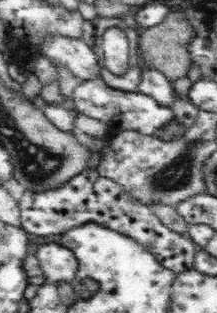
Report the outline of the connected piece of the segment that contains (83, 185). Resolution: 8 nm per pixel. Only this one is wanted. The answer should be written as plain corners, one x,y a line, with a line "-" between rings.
97,169
83,170
59,189
41,193
25,192
18,201
18,206
20,223
29,233
40,236
59,235
85,223
96,223
132,237
137,243
147,247
163,267
176,274
193,269
193,261
198,255
197,245
186,234
167,228
148,205
126,193
116,181
99,175

